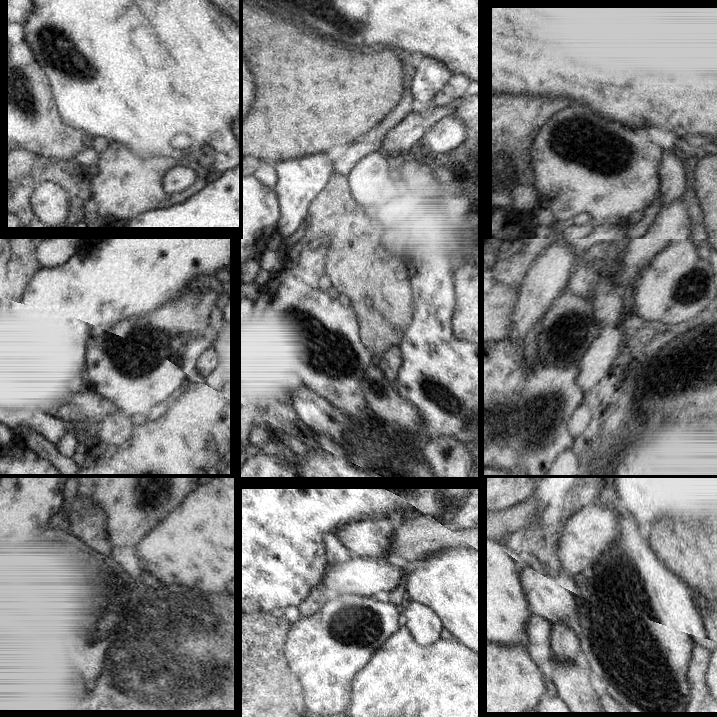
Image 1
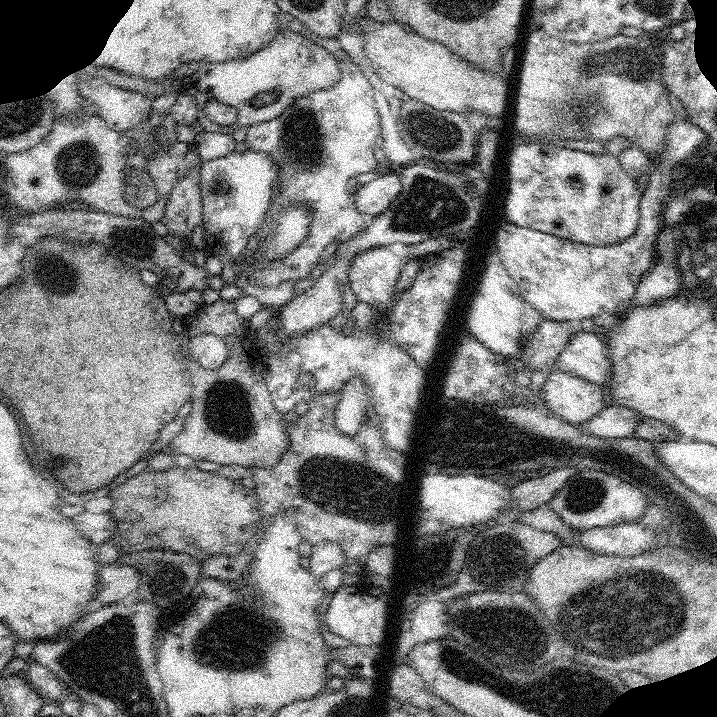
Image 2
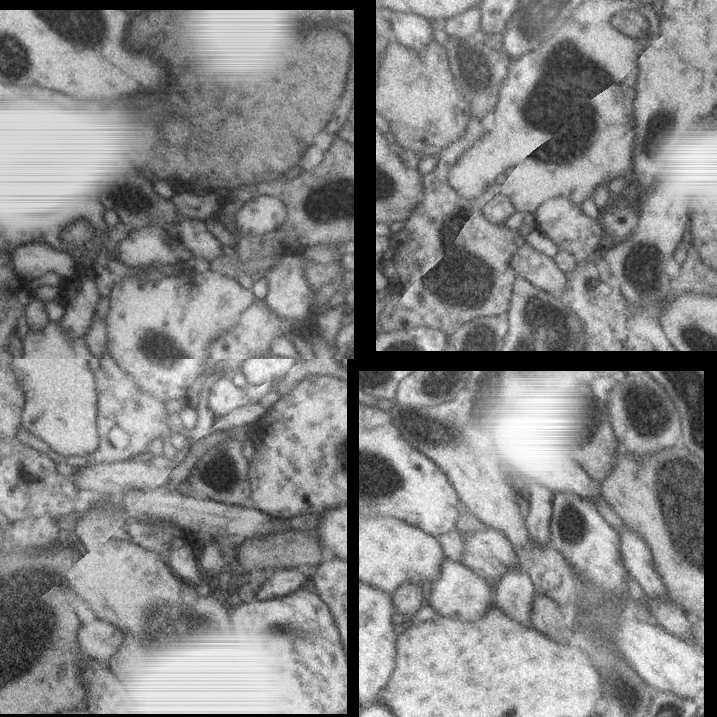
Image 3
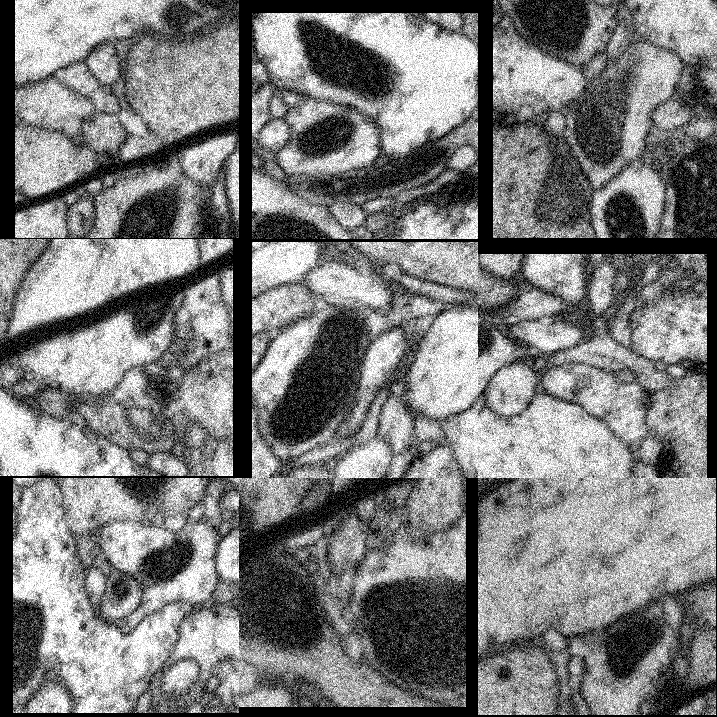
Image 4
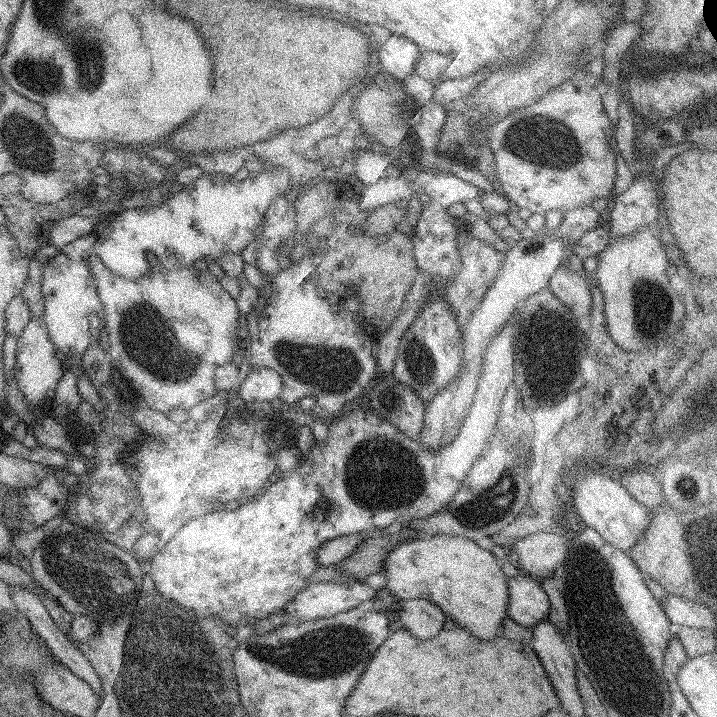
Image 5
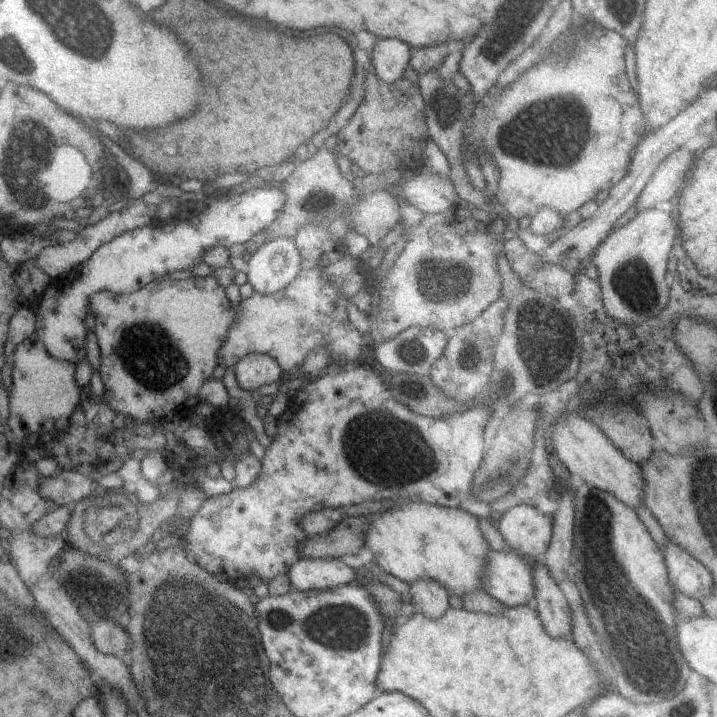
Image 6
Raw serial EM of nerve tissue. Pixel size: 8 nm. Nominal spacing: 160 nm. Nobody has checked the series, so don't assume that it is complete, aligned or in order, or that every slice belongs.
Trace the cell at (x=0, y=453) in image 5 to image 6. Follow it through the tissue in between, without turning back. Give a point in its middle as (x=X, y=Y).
(x=65, y=488)

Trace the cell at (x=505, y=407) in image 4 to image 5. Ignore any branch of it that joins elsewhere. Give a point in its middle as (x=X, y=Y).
(x=424, y=619)

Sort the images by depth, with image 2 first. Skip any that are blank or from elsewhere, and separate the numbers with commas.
2, 3, 6, 5, 1, 4

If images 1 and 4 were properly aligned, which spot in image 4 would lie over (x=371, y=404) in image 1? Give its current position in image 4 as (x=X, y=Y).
(x=119, y=615)

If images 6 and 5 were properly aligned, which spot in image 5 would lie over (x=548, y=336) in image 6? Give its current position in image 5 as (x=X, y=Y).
(x=550, y=337)

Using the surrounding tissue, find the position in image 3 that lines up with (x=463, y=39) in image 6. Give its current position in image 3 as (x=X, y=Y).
(x=492, y=20)

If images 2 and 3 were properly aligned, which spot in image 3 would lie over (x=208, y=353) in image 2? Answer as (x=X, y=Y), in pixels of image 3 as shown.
(x=268, y=209)

